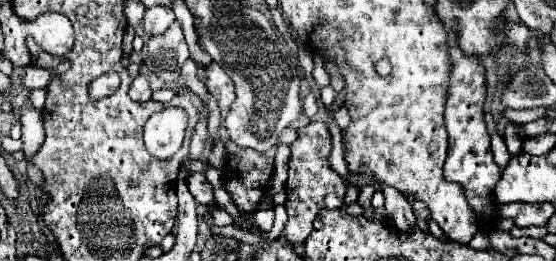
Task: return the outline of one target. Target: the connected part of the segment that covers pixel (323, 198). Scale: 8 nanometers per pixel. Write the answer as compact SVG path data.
M311 121L305 127L297 129L297 139L291 143L291 159L289 159L289 179L285 183L287 193L287 213L289 221L285 225L283 235L291 243L303 243L311 233L313 217L319 209L339 209L343 207L345 183L343 179L329 167L331 153L331 133L323 121Z

